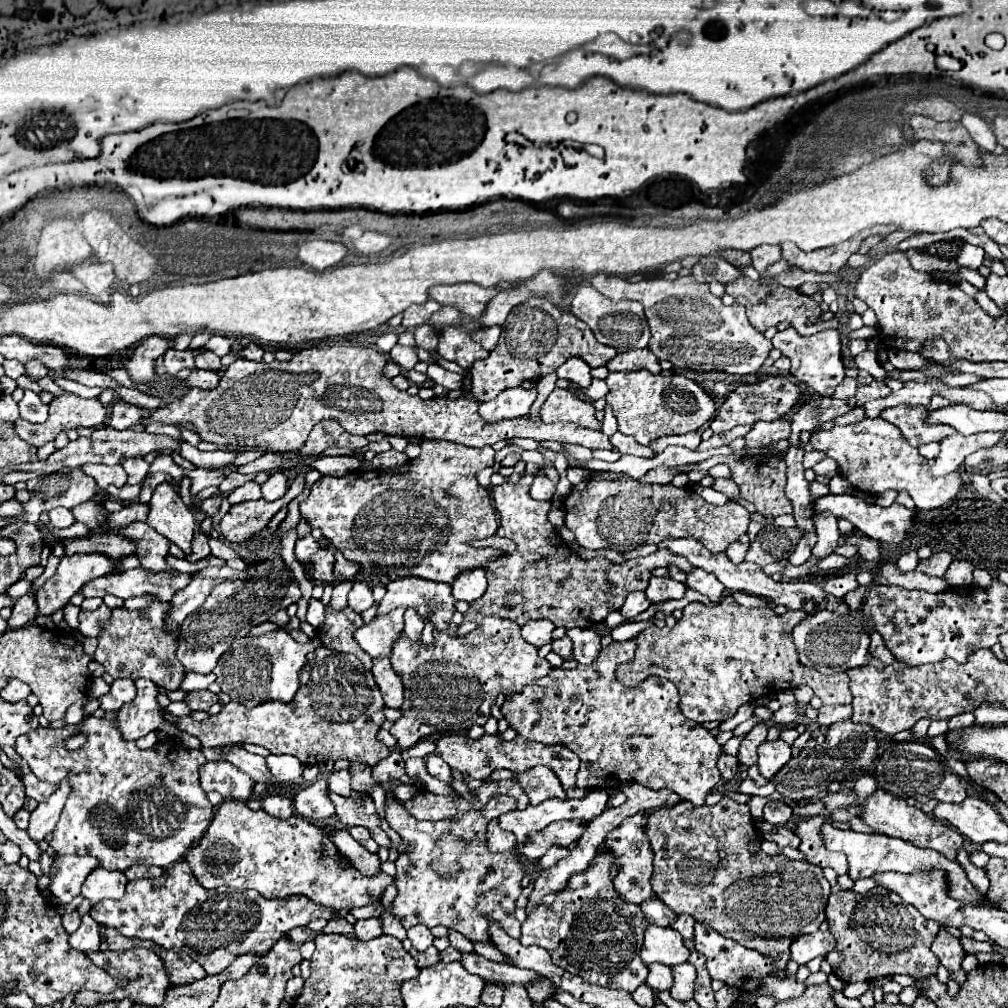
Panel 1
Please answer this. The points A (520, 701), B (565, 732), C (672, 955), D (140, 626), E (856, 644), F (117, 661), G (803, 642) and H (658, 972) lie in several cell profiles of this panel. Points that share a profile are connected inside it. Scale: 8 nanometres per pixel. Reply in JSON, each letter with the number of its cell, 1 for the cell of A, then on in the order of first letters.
{"A":1,"B":1,"C":2,"D":3,"E":4,"F":3,"G":4,"H":5}

